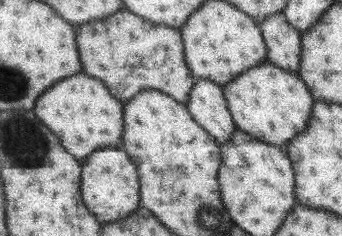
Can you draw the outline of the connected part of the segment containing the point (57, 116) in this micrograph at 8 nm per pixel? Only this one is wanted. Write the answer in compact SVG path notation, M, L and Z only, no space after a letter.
M86 74L70 76L54 84L46 96L38 98L34 112L38 112L38 116L42 116L42 120L46 120L46 124L58 132L58 136L62 136L62 144L66 144L66 148L70 148L78 160L84 160L94 150L104 148L102 144L120 144L122 140L122 104L100 80L94 80Z

